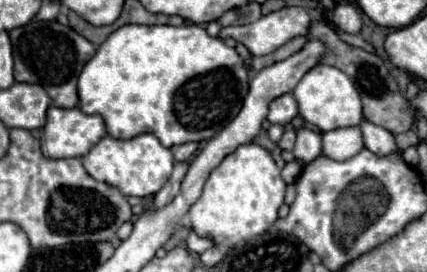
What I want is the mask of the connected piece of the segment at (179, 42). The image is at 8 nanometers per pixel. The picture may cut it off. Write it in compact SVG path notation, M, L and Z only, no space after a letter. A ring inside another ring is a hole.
M124 25L100 45L78 79L80 109L88 115L102 115L108 135L132 139L140 133L152 133L164 147L214 137L238 115L246 93L248 69L242 57L220 37L210 37L202 25Z

